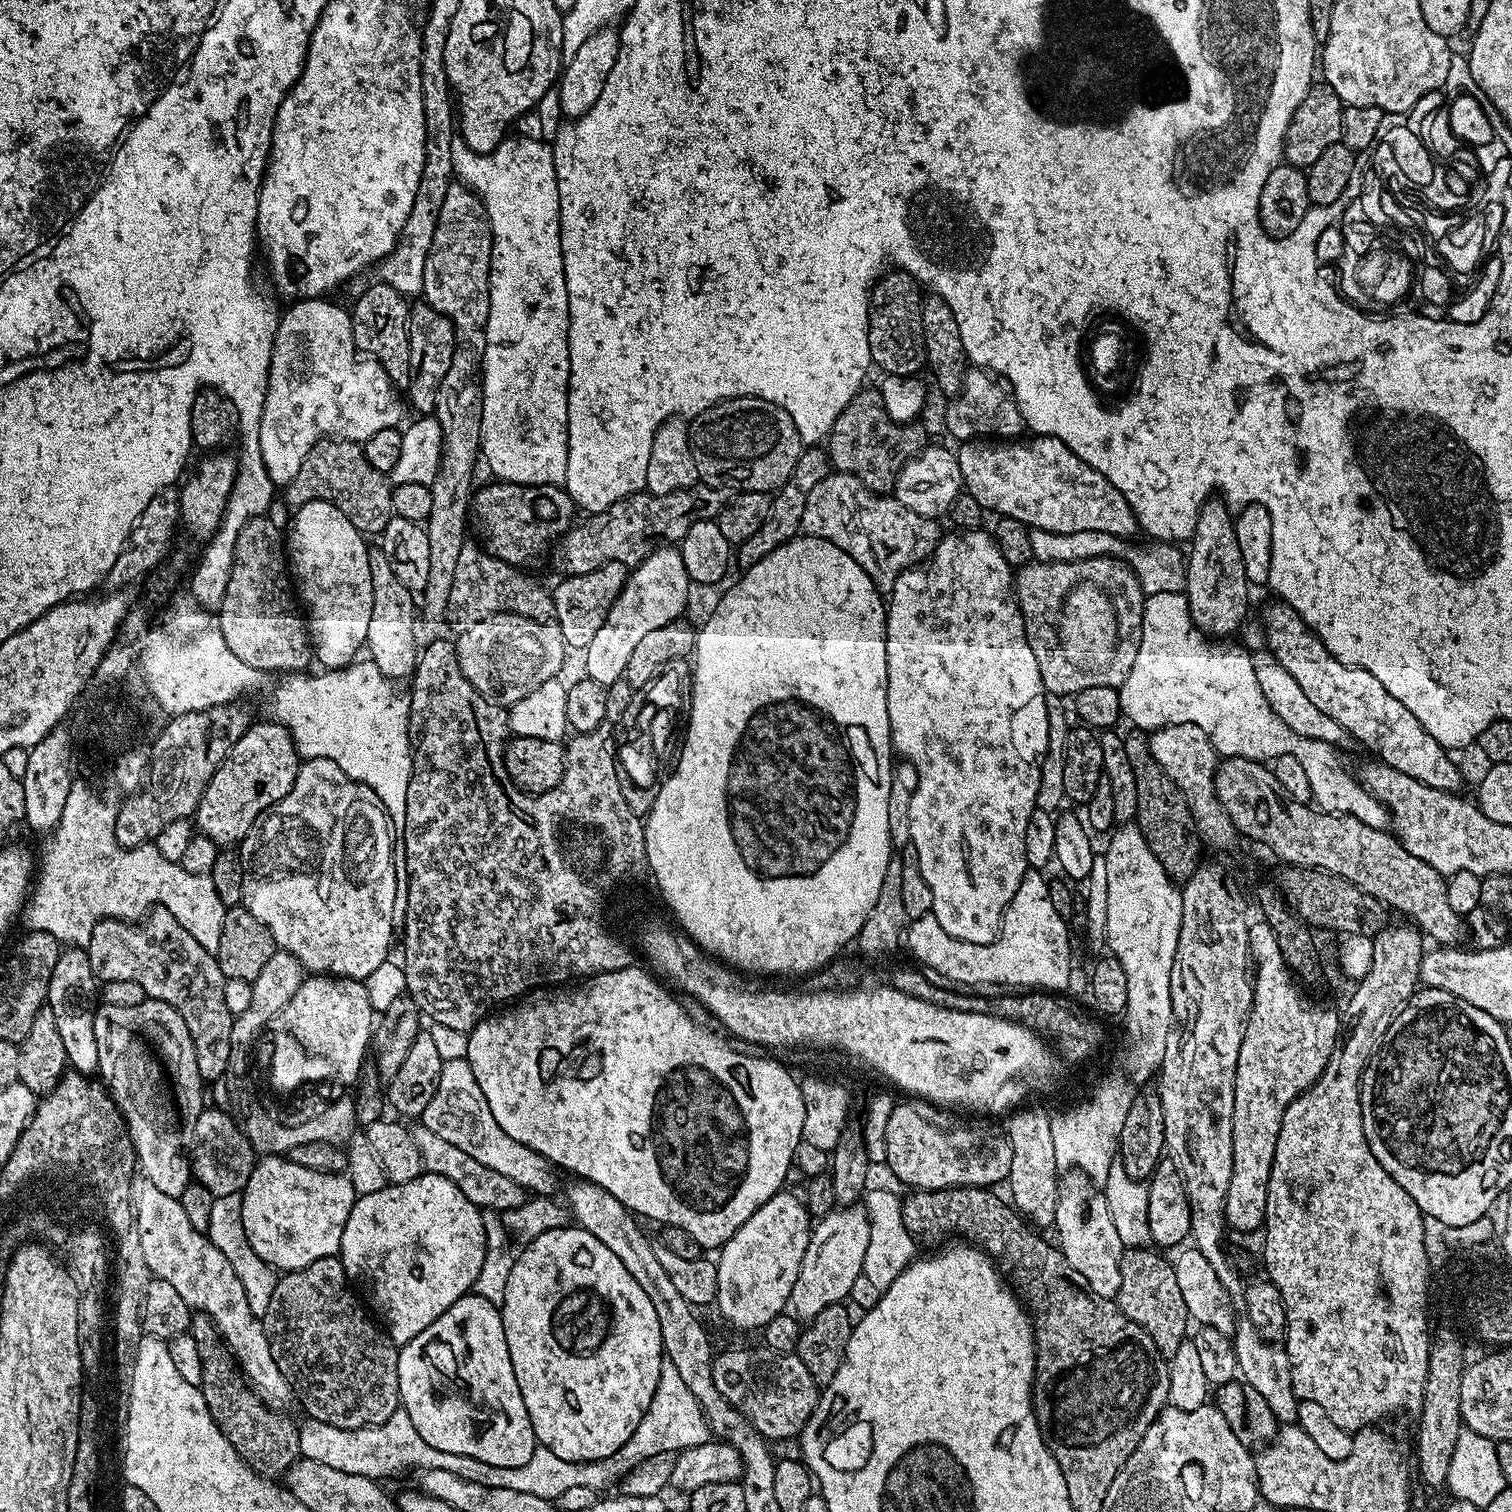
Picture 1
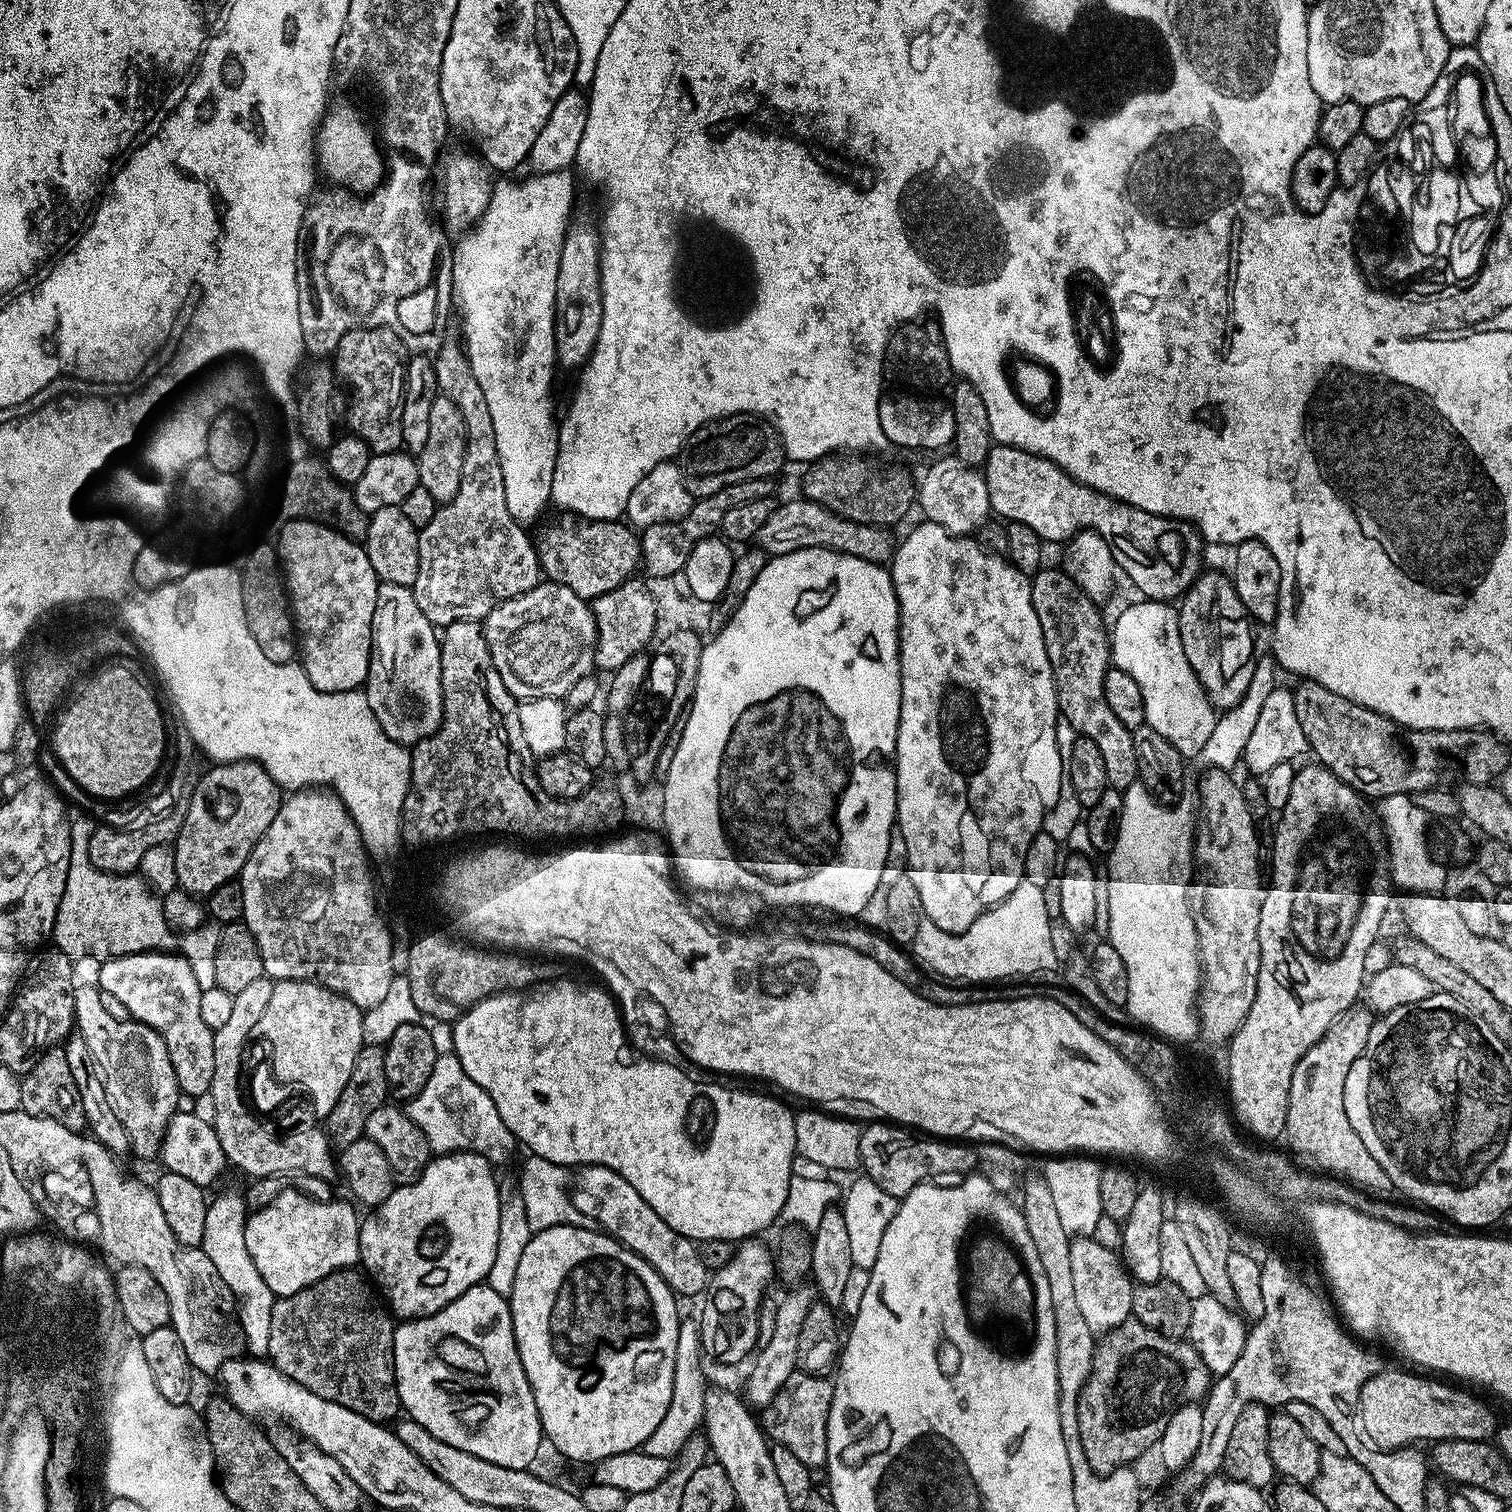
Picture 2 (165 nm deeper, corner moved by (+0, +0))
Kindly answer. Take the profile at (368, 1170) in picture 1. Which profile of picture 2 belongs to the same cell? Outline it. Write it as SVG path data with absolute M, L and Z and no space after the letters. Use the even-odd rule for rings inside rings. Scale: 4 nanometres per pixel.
M262 978L258 982L250 982L250 986L242 989L232 998L234 1006L230 1019L221 1028L212 1033L214 1038L214 1078L212 1079L213 1116L210 1123L216 1130L218 1142L222 1144L224 1159L248 1178L265 1176L283 1177L286 1174L301 1174L316 1177L319 1180L331 1181L334 1176L334 1156L331 1141L320 1129L302 1128L286 1134L278 1134L266 1124L256 1110L250 1105L247 1091L242 1089L240 1071L246 1068L246 1049L253 1039L262 1014L266 1014L266 1006L270 1003L270 990L273 981Z

